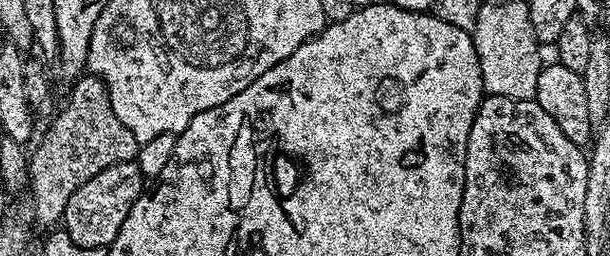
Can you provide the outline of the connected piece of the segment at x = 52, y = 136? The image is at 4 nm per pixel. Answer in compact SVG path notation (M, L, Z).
M81 75L75 78L72 94L68 97L68 102L64 105L64 110L57 112L51 118L48 130L44 133L44 138L40 142L35 142L36 150L31 150L28 163L28 183L27 188L32 189L32 209L36 212L36 217L44 225L52 225L61 220L66 211L66 203L70 203L70 195L82 187L82 183L90 183L98 171L106 171L106 167L117 165L123 161L135 161L136 155L140 151L141 142L134 139L134 135L114 115L112 100L108 94L108 89L99 77L91 75Z

